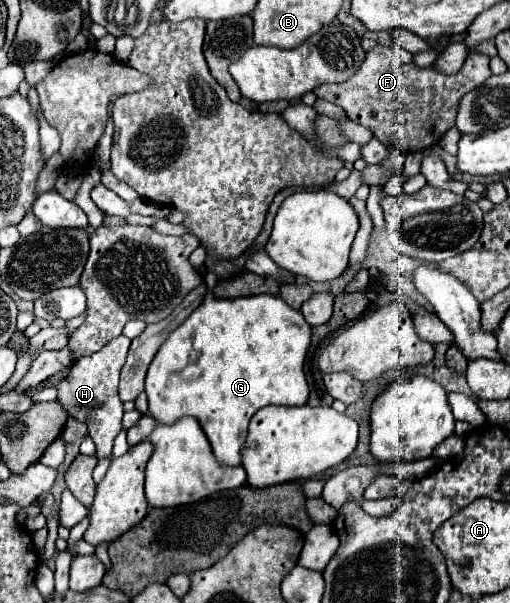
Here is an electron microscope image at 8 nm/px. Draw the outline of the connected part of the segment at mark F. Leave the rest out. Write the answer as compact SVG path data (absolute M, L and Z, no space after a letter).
M375 46L367 52L361 70L351 80L341 84L321 84L313 92L317 98L343 106L353 122L371 128L375 138L385 146L395 142L401 152L417 152L439 142L441 136L453 128L461 96L483 84L489 76L489 58L483 54L471 54L457 74L445 76L435 72L433 66L417 68L415 64L403 64L391 48Z

